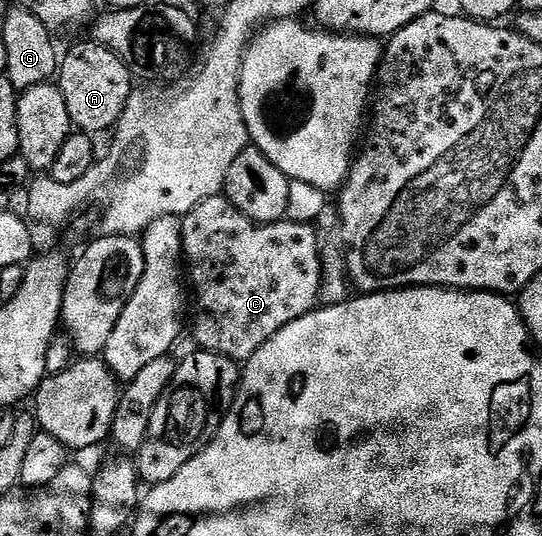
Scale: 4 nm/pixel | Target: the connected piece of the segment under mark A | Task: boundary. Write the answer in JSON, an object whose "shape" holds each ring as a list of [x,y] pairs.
{"shape":[[[96,42],[89,44],[77,44],[69,53],[64,53],[59,64],[59,87],[63,94],[63,102],[67,102],[67,114],[70,125],[74,129],[86,134],[98,134],[116,129],[117,119],[123,114],[127,106],[129,96],[135,91],[135,80],[129,71],[129,67],[122,62],[111,50],[107,50]]]}

